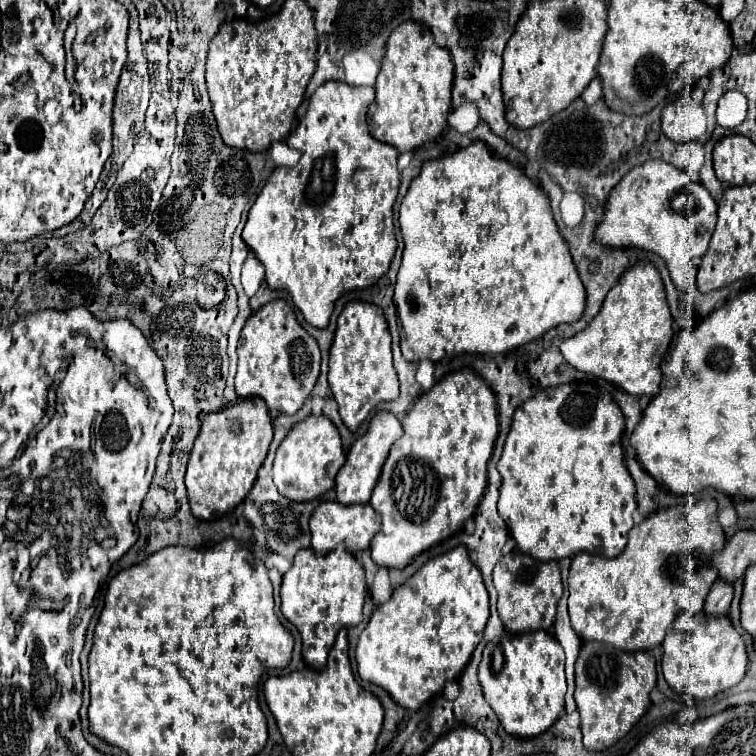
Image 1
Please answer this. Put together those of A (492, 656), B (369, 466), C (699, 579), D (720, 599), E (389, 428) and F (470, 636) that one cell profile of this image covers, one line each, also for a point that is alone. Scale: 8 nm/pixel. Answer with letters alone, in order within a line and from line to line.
A
B E
C
D
F

